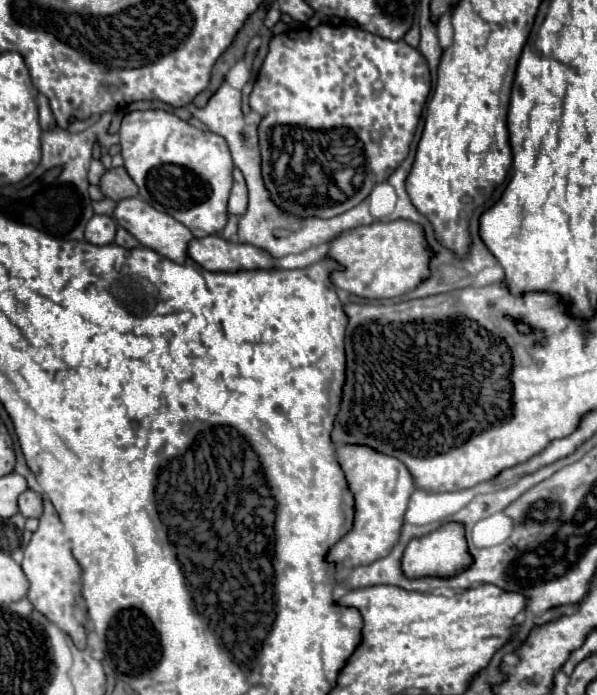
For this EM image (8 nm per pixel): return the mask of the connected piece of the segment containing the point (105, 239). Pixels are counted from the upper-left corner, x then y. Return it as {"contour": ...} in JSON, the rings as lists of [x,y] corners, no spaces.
{"contour":[[[94,215],[86,225],[86,241],[92,245],[110,245],[116,235],[116,221],[108,215]]]}

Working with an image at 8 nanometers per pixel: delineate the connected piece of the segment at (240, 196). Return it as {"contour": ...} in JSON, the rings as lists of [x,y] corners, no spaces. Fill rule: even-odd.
{"contour":[[[234,167],[232,171],[234,183],[232,183],[232,191],[230,191],[230,201],[228,201],[228,213],[232,215],[242,215],[244,209],[248,207],[248,193],[246,193],[246,183],[244,177],[240,173],[240,169]]]}

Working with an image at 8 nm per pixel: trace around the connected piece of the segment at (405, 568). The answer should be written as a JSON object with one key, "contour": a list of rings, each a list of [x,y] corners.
{"contour":[[[450,521],[440,525],[436,531],[424,535],[424,537],[414,537],[402,555],[402,573],[408,579],[420,579],[420,577],[440,577],[440,579],[448,579],[454,577],[462,571],[466,571],[472,563],[472,555],[468,551],[468,543],[466,543],[466,533],[464,533],[464,525]]]}

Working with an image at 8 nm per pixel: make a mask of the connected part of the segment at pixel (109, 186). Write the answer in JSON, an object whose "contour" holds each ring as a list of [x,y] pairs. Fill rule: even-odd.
{"contour":[[[124,167],[108,169],[100,179],[100,191],[104,193],[104,197],[114,199],[114,201],[138,195],[136,183],[130,179],[130,175],[126,173]]]}

